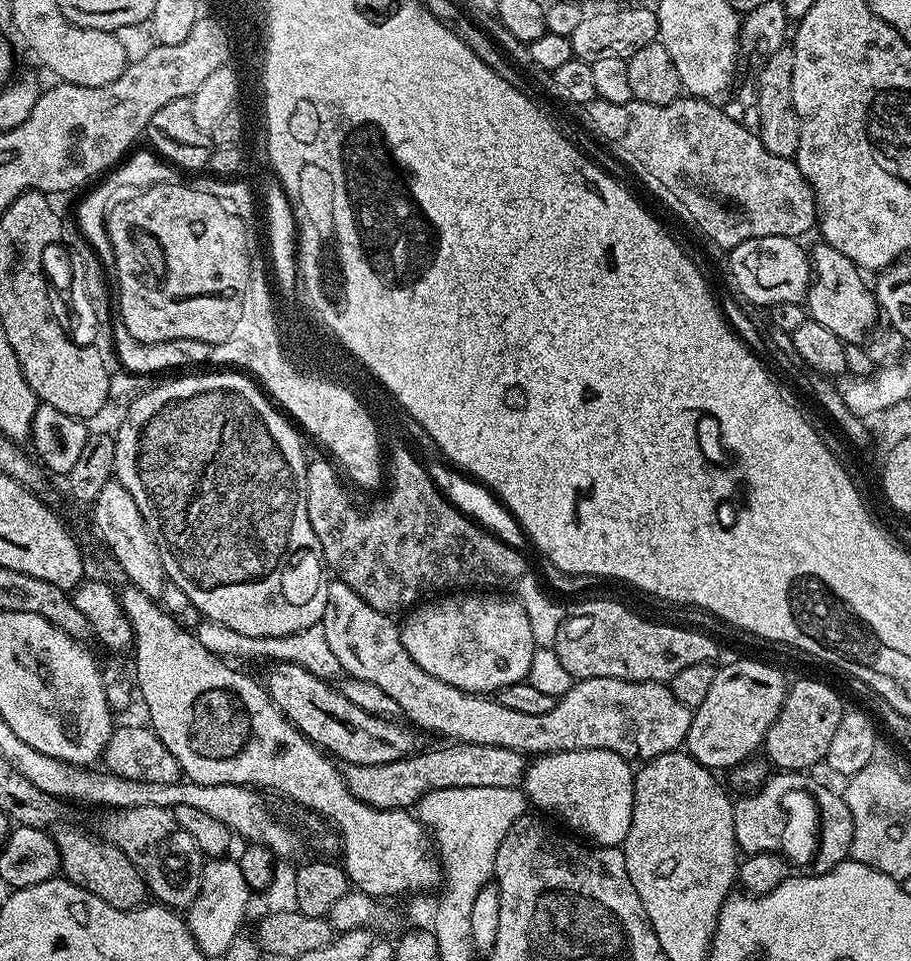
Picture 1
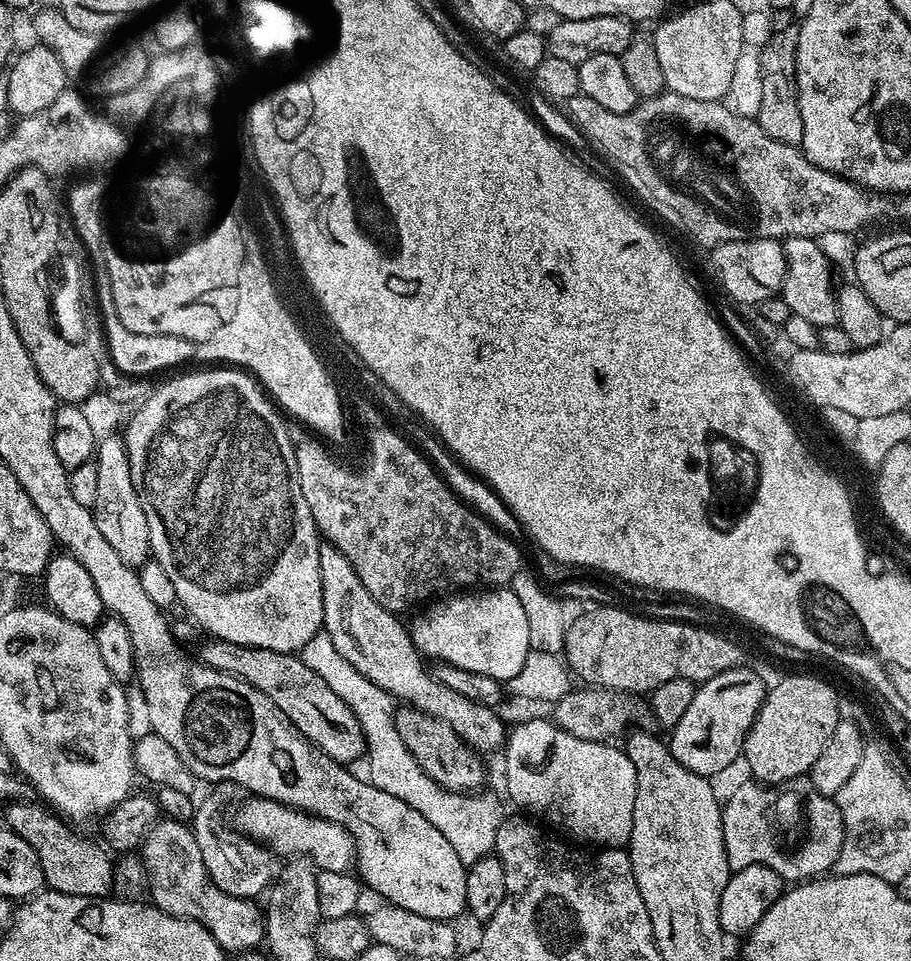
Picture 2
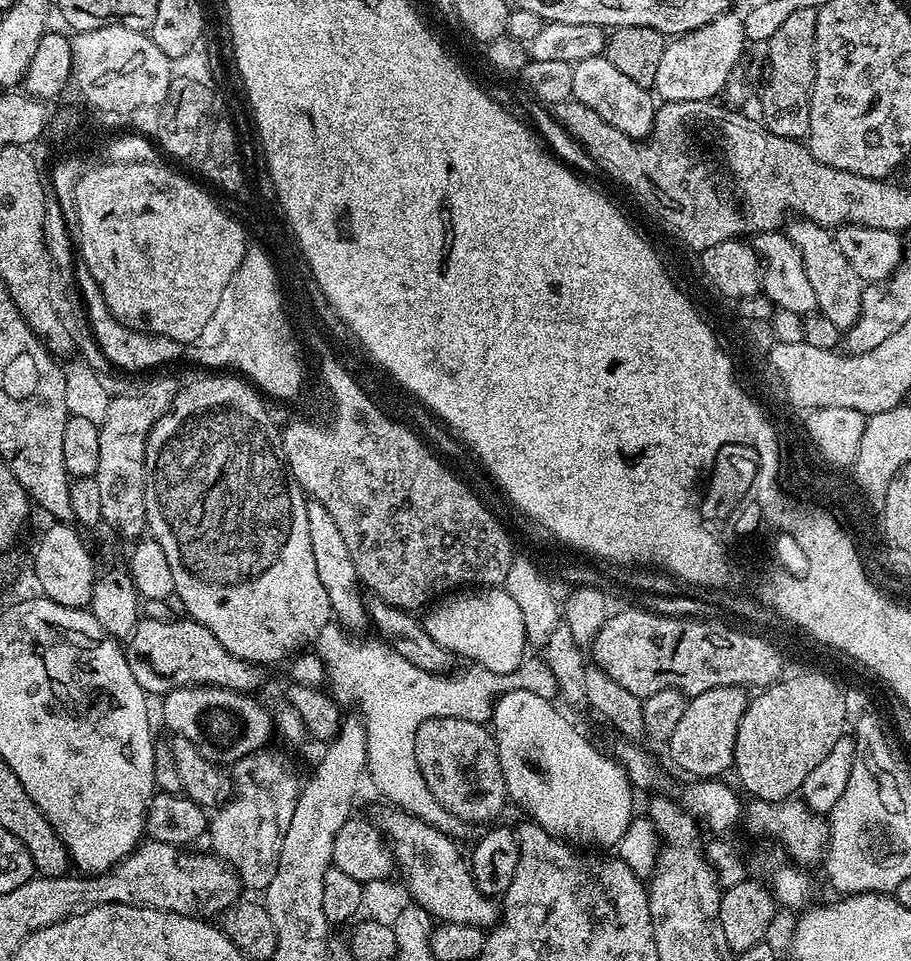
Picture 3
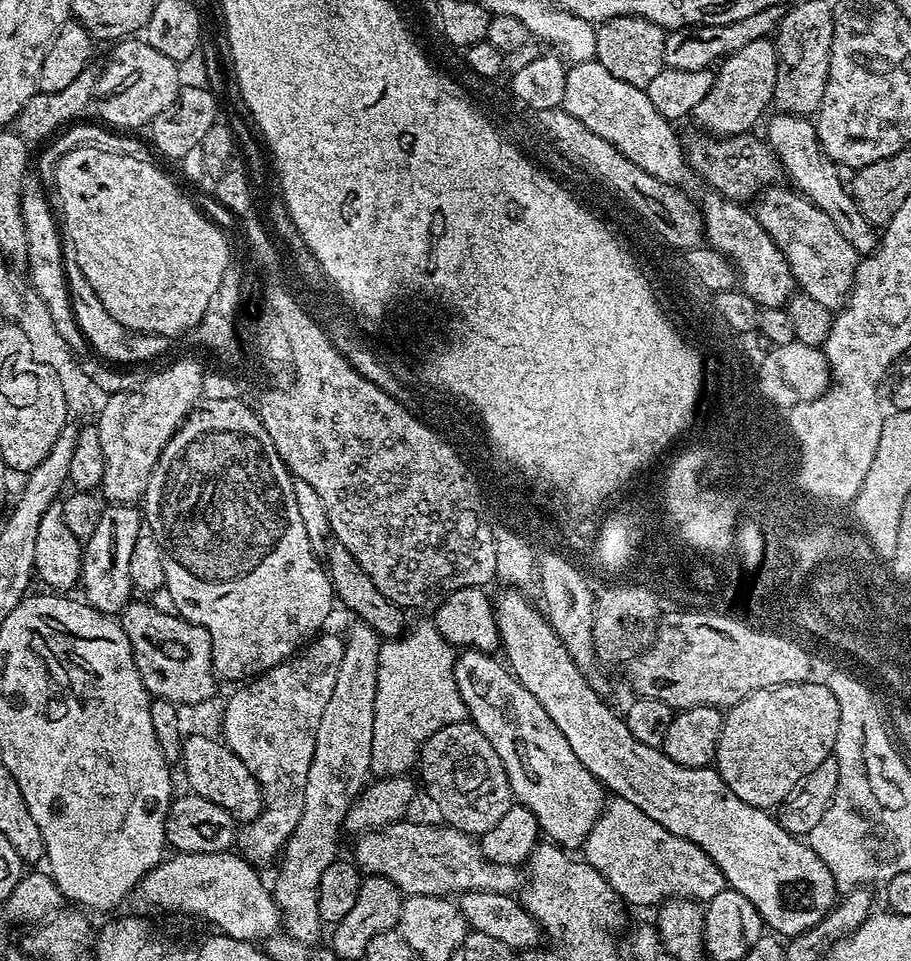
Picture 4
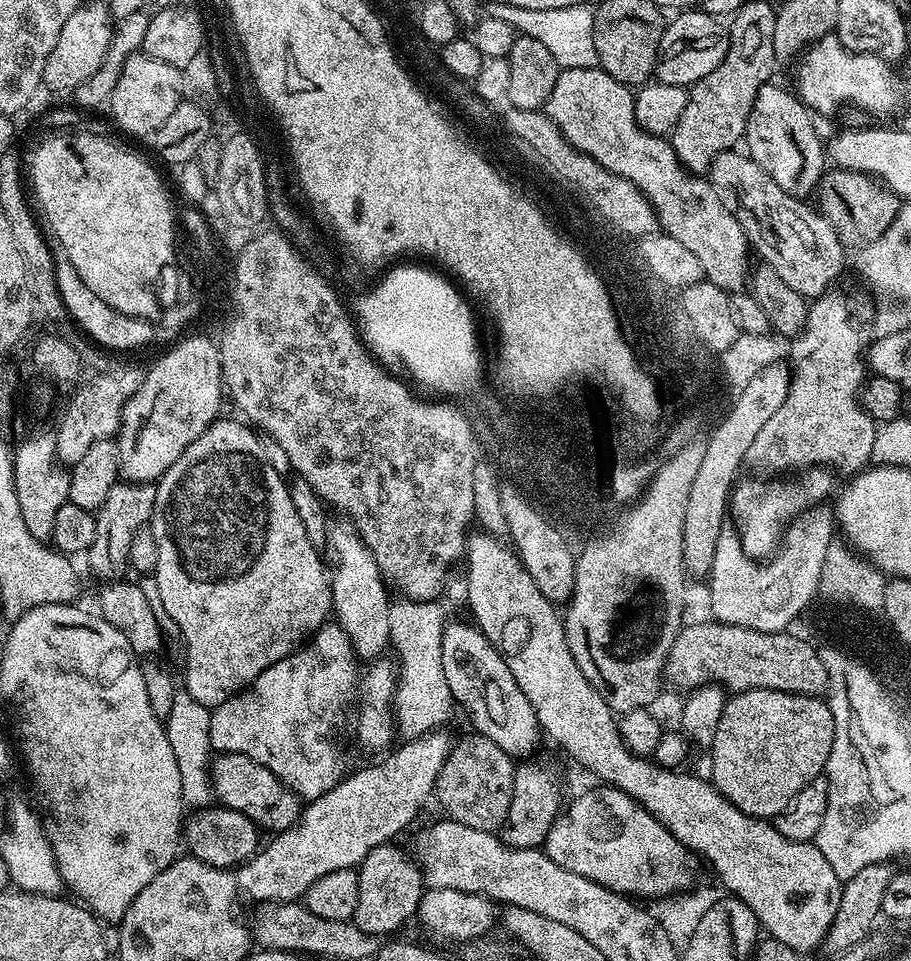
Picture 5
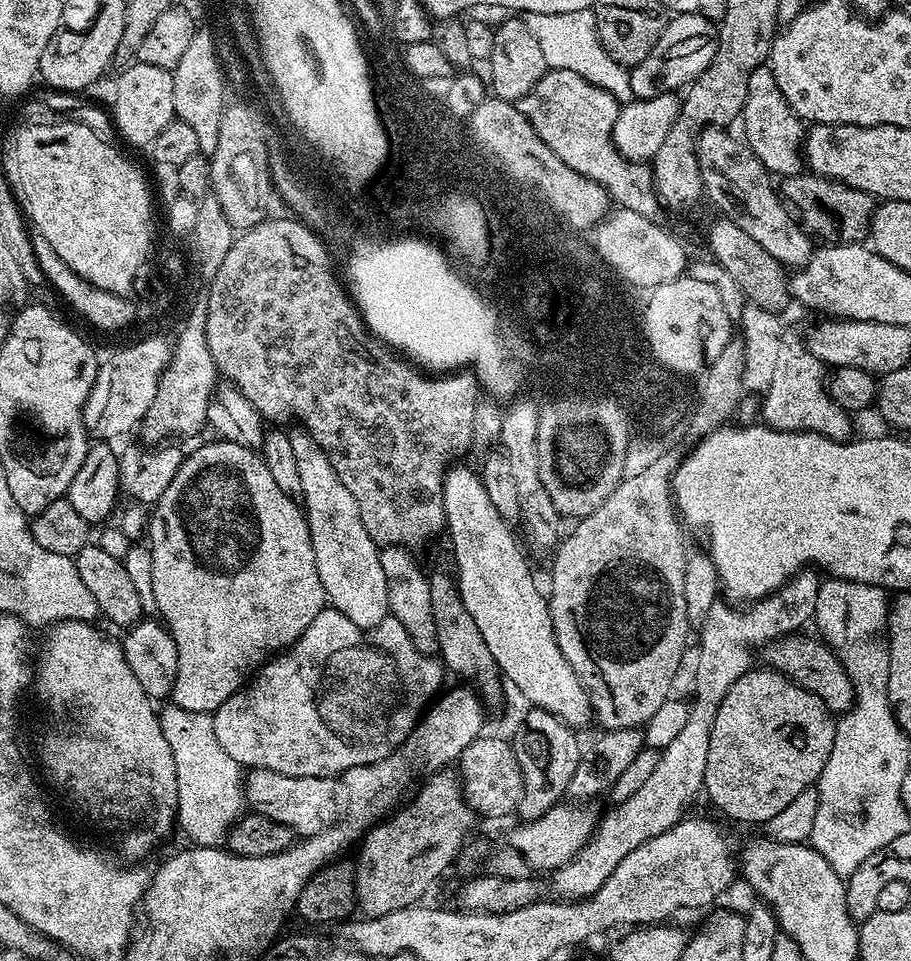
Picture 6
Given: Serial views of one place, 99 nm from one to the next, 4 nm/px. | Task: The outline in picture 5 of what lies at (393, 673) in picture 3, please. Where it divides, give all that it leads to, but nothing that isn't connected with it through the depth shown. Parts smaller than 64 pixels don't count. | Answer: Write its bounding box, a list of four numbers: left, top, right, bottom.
[389,600,454,741]

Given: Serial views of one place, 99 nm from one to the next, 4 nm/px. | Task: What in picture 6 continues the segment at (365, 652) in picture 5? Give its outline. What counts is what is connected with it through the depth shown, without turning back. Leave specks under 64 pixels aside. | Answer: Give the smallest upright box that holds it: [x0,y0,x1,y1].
[290,430,389,628]

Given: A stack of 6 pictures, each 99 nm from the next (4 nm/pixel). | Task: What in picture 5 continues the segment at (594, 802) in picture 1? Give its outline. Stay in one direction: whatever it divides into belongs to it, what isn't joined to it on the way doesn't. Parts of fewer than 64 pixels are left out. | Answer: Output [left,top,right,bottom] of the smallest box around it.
[442,621,541,758]

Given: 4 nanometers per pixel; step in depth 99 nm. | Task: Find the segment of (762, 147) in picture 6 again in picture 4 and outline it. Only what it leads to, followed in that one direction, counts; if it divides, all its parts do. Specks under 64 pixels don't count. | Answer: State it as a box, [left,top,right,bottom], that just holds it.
[765,113,878,254]

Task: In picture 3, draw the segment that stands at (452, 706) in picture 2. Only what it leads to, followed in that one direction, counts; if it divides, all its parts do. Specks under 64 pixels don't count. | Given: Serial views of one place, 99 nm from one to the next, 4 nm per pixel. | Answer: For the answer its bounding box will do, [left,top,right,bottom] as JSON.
[307,499,369,634]

